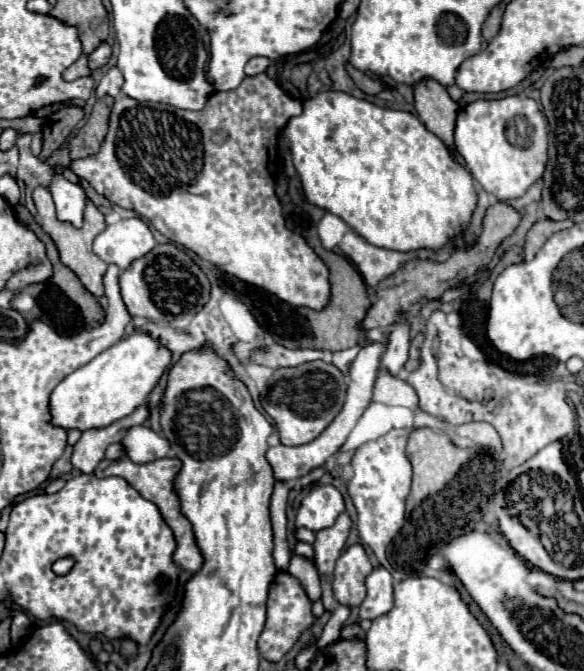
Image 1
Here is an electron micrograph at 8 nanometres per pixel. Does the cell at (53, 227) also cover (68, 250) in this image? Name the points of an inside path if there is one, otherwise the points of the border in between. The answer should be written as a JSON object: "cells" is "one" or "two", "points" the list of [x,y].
{"cells":"one","points":[[63,237]]}

